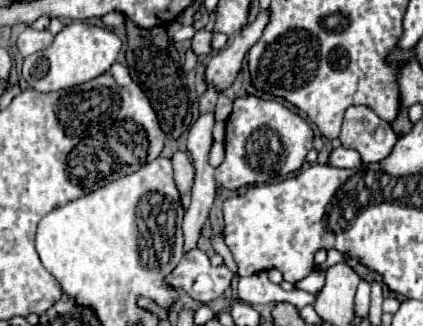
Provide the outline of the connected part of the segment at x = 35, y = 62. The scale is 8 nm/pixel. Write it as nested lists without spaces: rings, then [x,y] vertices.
[[[73,22],[55,36],[49,48],[39,52],[37,56],[27,56],[21,74],[25,82],[37,92],[57,92],[85,84],[105,74],[111,68],[111,64],[117,60],[119,50],[121,50],[121,40],[115,32],[85,22]]]

